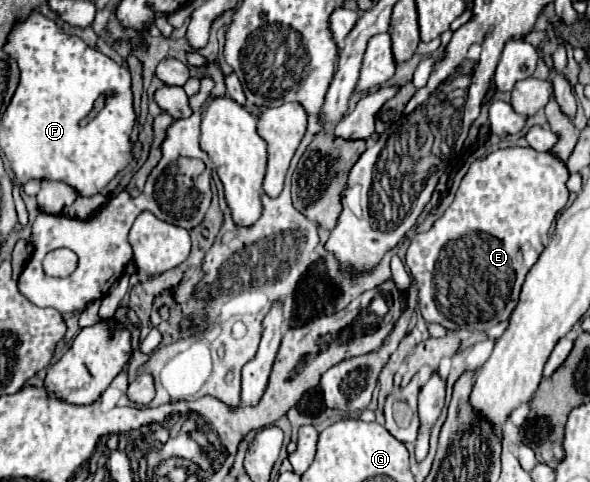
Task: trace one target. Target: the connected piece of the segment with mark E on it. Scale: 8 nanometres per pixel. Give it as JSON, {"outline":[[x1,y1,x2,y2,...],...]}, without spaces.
{"outline":[[506,147,506,149,498,149,498,151,492,151,488,153,486,157,482,159,476,159,472,161,470,169,466,171,466,175,462,177,460,181,460,187,456,191,456,197,454,201,450,203,450,207,444,211,444,215,432,225,430,231,426,233,418,233,414,239,412,239,412,245,406,253,406,265,412,273,412,277,418,281,418,289,420,289,420,313,424,317,426,323,438,323,450,331,460,331,460,329,466,329,466,331,488,331,490,327,494,327,496,323,500,321,508,321,510,319,510,313,514,311,516,303,518,303,518,297,520,297,520,289,522,289,522,283,524,283,524,277,528,275,528,271,536,265,540,253,544,251,546,243,548,243,548,231,558,215,558,211,566,205,568,201,568,195,570,191,566,189,566,181,568,181,568,169,564,165,562,159,558,159,554,153,546,151,546,153,540,153,540,151,534,151,532,147]]}

